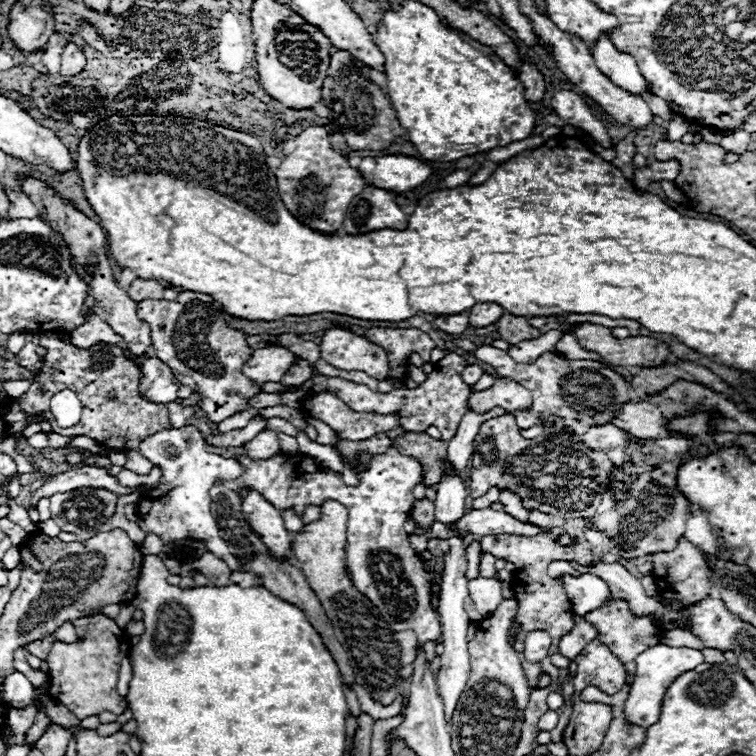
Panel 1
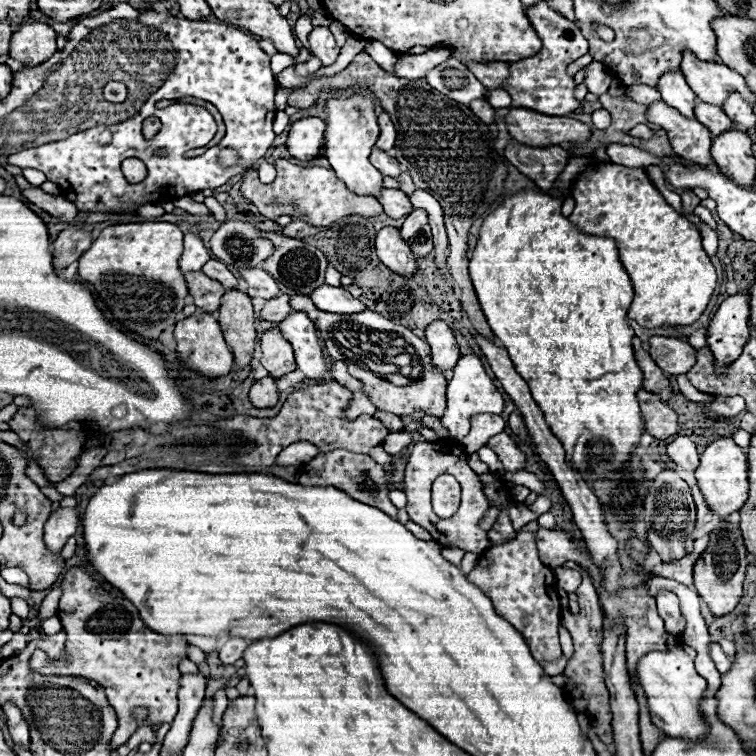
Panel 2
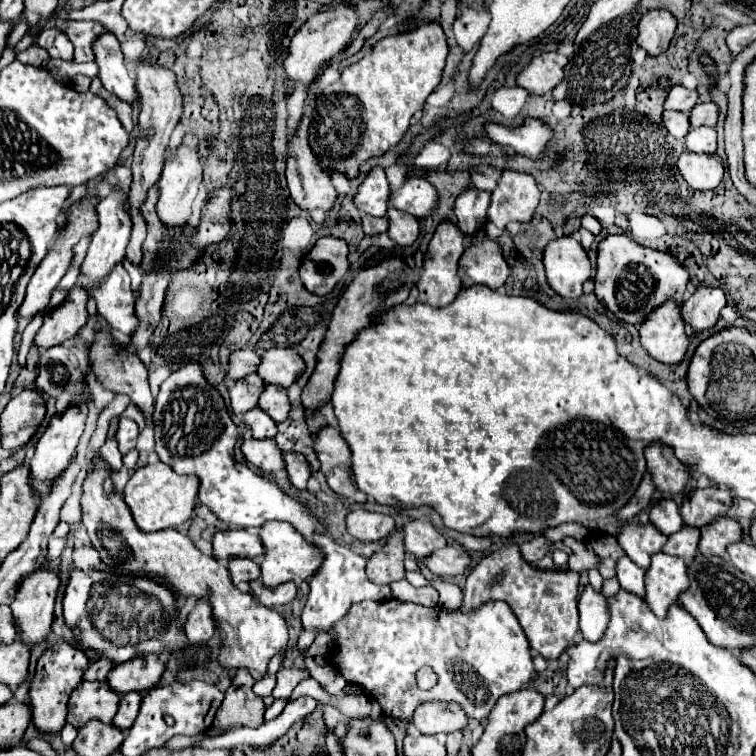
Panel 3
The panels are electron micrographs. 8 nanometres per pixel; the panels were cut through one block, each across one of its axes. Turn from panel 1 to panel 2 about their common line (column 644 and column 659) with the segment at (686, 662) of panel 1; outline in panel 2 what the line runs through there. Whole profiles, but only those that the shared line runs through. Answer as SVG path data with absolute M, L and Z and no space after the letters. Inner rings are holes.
M680 644L678 648L670 650L648 652L636 664L636 682L644 690L652 722L662 732L674 738L698 740L704 738L710 730L708 722L702 718L698 708L698 702L706 690L706 680L700 678L694 670L694 656L696 652L690 646Z

